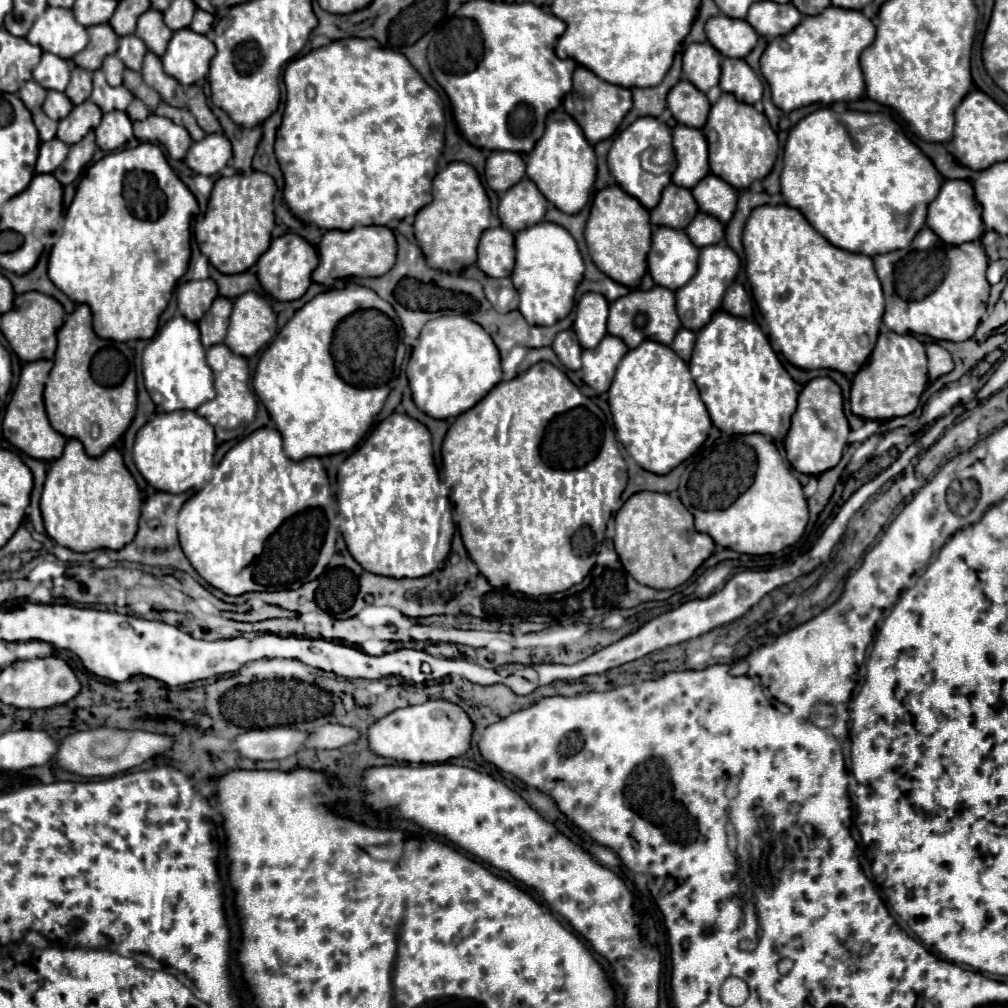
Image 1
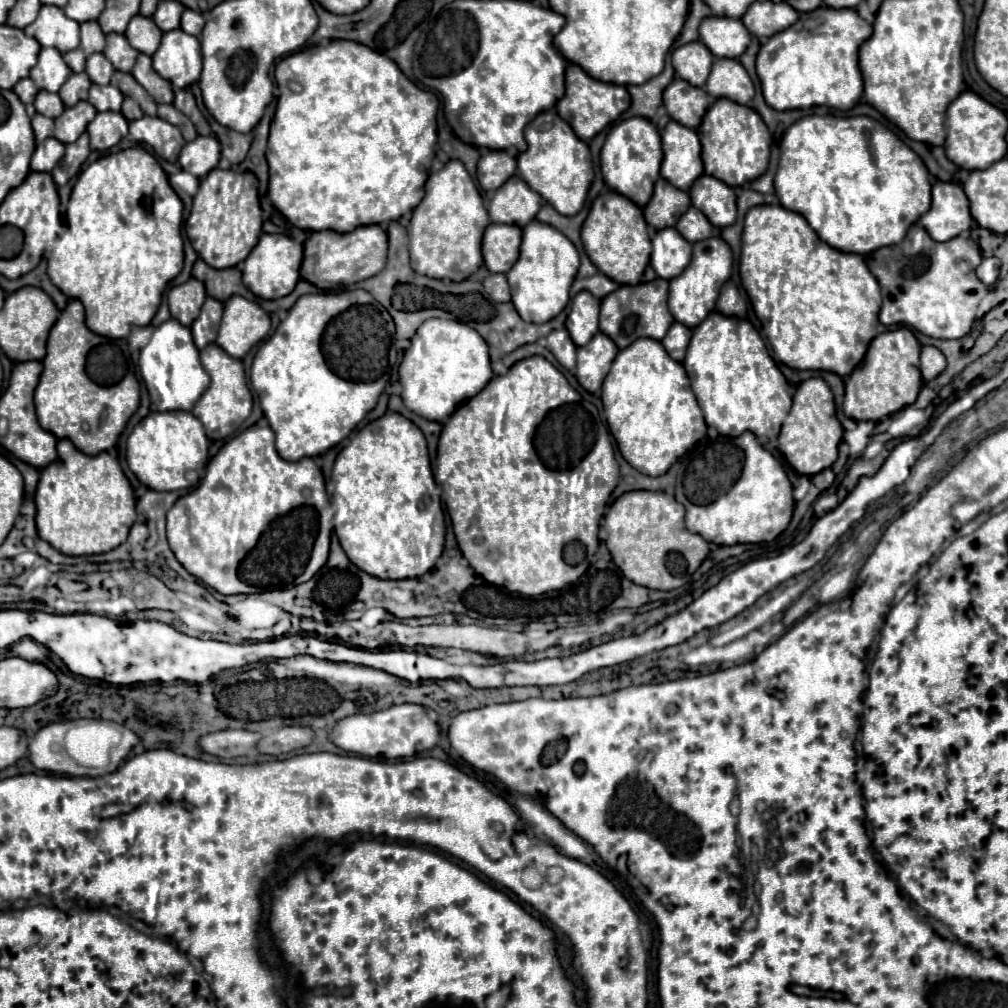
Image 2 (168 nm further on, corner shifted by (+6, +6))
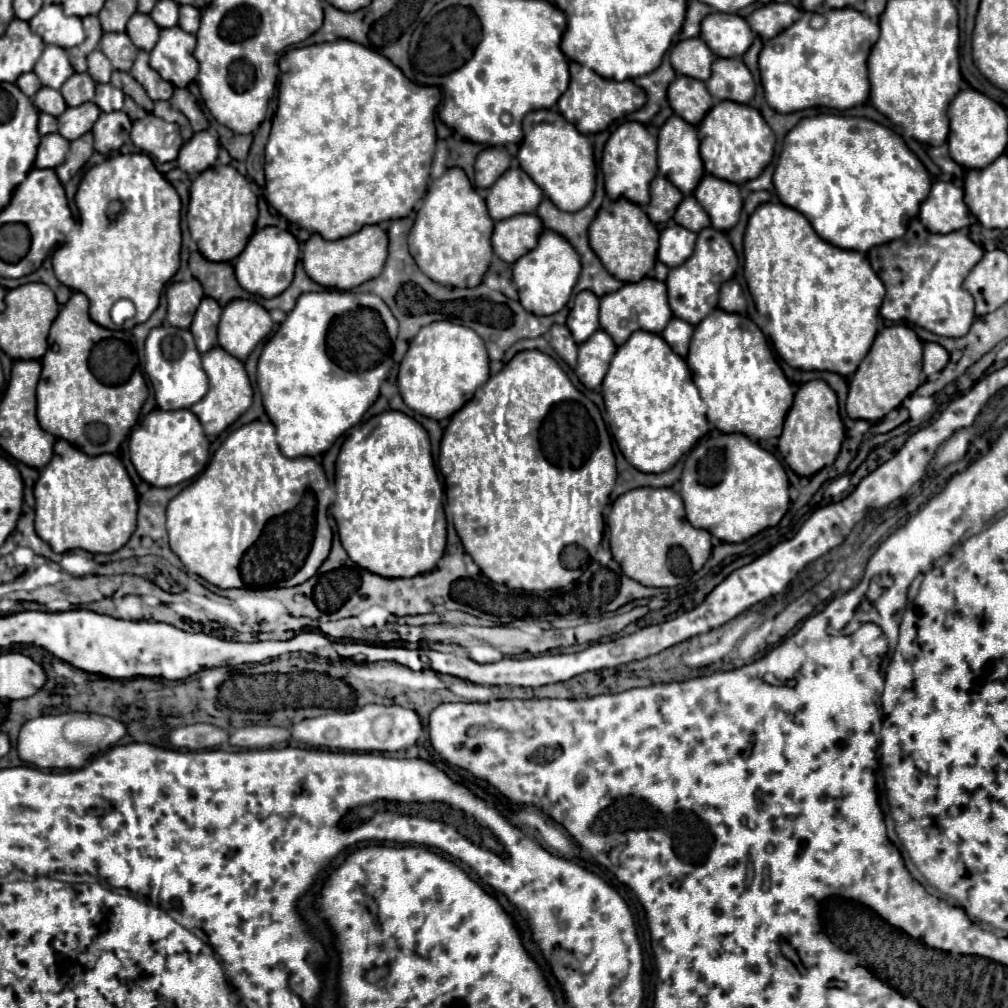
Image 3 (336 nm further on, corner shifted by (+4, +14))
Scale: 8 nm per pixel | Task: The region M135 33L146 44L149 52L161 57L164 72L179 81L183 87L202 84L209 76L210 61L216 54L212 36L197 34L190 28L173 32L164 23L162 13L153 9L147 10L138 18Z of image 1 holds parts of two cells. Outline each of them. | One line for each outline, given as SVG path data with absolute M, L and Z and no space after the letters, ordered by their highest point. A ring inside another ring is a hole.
M153 9L147 10L138 18L135 33L146 44L149 52L159 57L164 56L173 36L173 31L164 23L162 13Z
M184 28L173 32L161 61L164 72L187 87L202 84L207 79L214 54L216 46L212 36Z

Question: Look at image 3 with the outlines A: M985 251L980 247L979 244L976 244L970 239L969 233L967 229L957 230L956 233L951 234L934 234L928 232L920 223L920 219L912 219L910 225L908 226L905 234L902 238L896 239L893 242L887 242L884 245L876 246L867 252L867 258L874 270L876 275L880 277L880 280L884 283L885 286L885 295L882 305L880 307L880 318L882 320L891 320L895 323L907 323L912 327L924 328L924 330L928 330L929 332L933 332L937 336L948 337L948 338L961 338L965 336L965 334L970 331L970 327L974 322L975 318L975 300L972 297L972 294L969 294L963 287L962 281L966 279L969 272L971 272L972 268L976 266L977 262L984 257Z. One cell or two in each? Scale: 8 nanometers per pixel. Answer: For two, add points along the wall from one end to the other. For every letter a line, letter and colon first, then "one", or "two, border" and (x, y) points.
A: one

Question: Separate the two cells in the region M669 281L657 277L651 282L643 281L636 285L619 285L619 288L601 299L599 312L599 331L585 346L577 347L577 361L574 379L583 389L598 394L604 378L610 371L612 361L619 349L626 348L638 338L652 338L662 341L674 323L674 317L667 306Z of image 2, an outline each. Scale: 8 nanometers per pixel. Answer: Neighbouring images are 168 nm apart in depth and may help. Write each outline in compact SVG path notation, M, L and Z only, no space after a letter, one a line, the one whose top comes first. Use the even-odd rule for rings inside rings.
M657 277L651 282L636 285L619 285L619 288L601 299L599 331L613 338L619 349L626 348L638 338L652 338L662 341L674 323L674 317L667 306L669 281Z
M598 331L585 346L577 347L575 382L588 392L598 394L618 352L613 338Z

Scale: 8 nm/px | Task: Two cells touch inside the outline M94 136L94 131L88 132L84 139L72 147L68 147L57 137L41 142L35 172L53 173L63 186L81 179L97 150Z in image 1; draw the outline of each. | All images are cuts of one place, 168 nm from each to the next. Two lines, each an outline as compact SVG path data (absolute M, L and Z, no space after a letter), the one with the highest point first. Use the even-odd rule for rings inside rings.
M94 131L88 132L79 143L69 147L68 157L63 164L53 172L56 180L63 186L72 184L75 180L81 179L85 169L91 165L92 158L97 150Z
M55 137L53 140L41 142L39 154L37 156L36 171L38 174L52 174L66 157L68 157L69 147Z

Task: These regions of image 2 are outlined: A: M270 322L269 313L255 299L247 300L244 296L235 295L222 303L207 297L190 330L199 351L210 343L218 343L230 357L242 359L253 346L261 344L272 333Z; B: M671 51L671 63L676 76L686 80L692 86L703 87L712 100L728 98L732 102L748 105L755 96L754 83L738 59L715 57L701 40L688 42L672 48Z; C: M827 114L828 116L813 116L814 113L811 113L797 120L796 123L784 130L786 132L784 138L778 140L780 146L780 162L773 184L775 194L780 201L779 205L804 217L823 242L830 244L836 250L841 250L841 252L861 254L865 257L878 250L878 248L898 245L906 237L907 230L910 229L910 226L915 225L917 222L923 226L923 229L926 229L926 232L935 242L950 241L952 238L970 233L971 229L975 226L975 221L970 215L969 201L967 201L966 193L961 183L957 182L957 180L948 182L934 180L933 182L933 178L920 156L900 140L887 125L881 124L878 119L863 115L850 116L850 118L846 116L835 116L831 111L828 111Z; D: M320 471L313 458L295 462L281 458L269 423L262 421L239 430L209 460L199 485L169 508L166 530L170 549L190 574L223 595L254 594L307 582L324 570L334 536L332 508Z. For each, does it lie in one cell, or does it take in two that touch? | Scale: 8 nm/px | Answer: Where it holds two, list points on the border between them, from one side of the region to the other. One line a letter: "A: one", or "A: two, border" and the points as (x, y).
A: two, border (223, 303), (222, 315), (218, 323), (217, 334), (214, 338), (215, 342)
B: two, border (715, 57), (709, 72), (704, 87)
C: two, border (932, 181), (930, 205), (918, 221)
D: one

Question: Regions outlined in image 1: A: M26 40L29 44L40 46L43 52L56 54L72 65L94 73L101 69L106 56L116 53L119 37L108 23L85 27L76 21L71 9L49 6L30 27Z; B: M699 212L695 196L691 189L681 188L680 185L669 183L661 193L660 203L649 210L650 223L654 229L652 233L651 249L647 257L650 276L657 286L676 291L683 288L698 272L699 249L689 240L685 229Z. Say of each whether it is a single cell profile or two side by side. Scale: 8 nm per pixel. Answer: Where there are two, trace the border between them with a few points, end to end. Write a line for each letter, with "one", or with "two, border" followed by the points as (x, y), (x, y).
A: two, border (87, 27), (88, 41), (71, 61)
B: two, border (654, 228), (660, 225), (668, 225), (684, 231)

